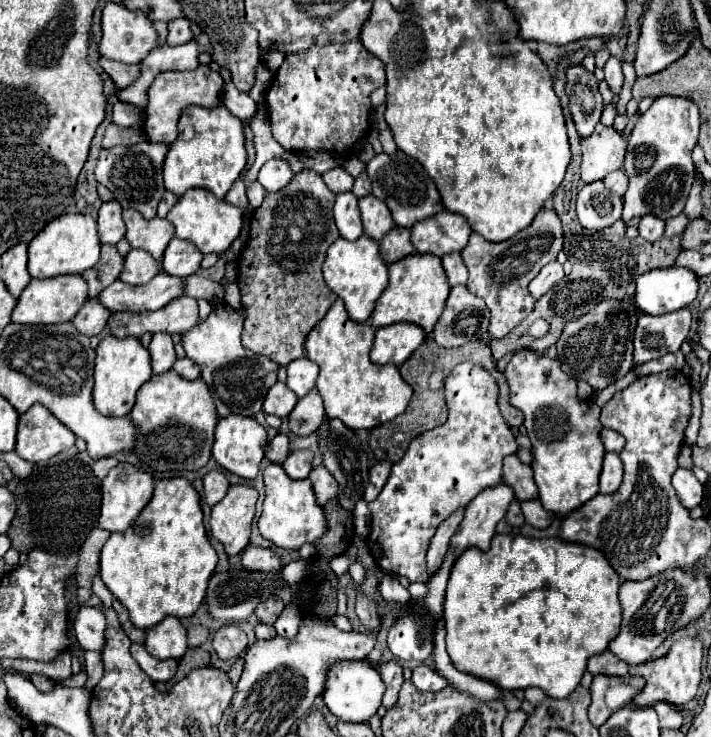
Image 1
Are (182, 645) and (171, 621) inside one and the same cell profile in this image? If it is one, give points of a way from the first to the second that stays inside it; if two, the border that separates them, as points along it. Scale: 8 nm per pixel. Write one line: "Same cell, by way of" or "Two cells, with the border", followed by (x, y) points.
Same cell, by way of (177, 633)

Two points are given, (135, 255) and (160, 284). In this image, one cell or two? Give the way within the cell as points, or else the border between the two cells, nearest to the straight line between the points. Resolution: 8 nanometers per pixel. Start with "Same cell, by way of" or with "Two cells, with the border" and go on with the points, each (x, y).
Two cells, with the border (120, 279), (126, 284), (142, 285), (150, 282), (161, 271)

